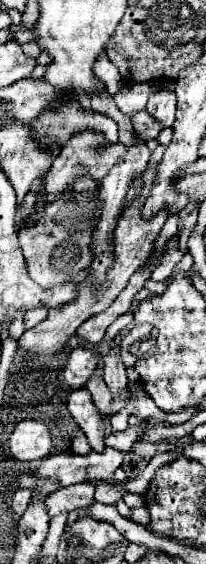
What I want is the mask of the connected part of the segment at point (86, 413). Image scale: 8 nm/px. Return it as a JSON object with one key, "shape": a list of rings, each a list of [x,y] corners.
{"shape":[[[86,389],[72,391],[68,397],[68,411],[74,417],[74,421],[80,425],[84,435],[88,437],[88,443],[94,451],[104,451],[104,433],[108,423],[100,421],[100,413],[96,413],[96,407],[92,405],[92,397]]]}

